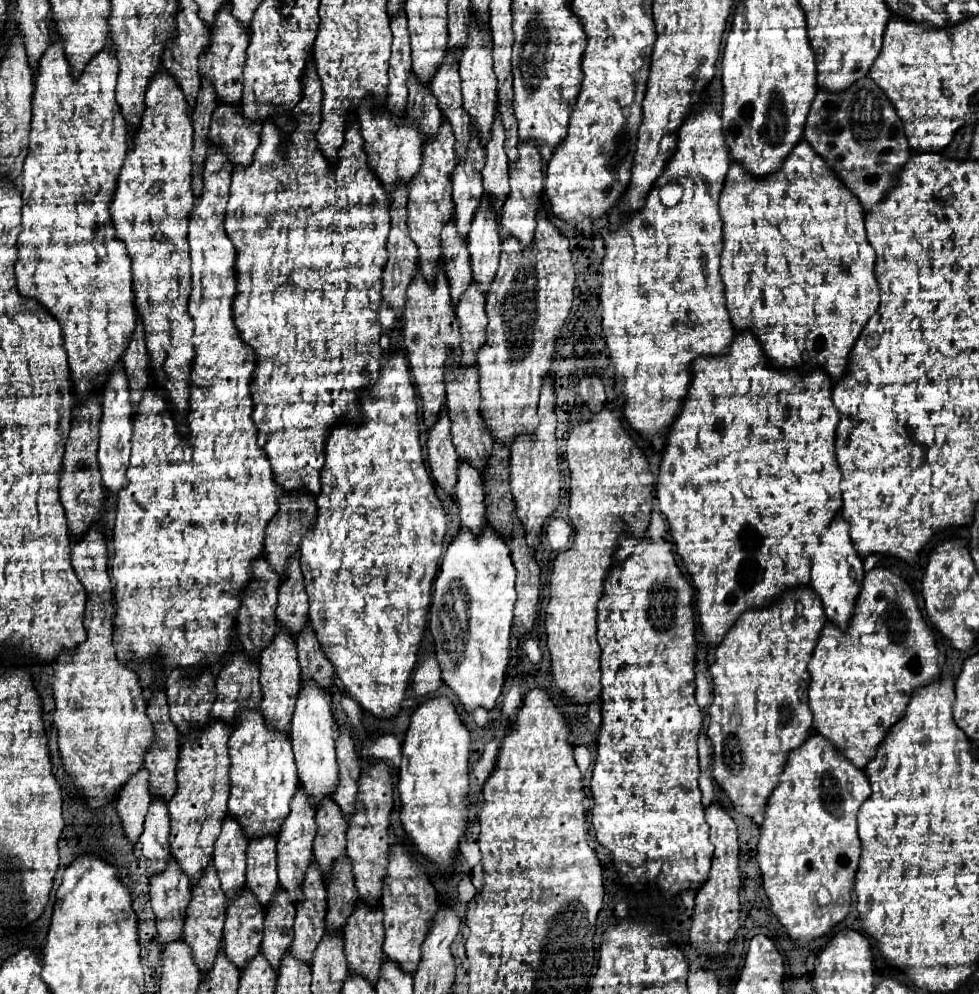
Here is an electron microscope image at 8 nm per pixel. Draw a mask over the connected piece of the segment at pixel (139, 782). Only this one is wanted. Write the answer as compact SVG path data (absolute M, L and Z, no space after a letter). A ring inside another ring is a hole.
M141 768L127 784L121 788L117 798L117 814L123 824L125 836L135 844L143 832L143 822L147 816L147 808L151 802L151 794L147 790L149 772Z

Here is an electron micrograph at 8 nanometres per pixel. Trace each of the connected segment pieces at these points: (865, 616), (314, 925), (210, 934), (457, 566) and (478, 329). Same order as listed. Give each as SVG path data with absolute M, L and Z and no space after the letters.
M873 568L863 578L863 590L857 598L857 608L849 622L849 628L839 630L831 622L827 622L809 662L809 708L813 712L813 730L825 736L849 762L853 762L853 766L865 770L867 762L875 756L891 726L905 716L913 692L941 678L937 654L939 650L935 636L923 622L909 584L887 568Z
M315 862L309 866L303 890L305 900L297 904L295 940L291 950L297 960L311 964L313 950L317 948L325 934L325 912L327 912L327 890Z
M207 866L203 878L197 882L197 886L193 888L191 894L193 894L193 898L187 908L187 918L185 918L185 942L191 946L193 960L197 962L199 972L205 976L213 968L215 956L221 948L223 922L225 922L225 910L227 910L227 900L225 900L225 894L221 892L219 878L217 878L217 872L213 866Z
M489 526L481 536L473 536L465 528L461 528L455 540L447 546L439 576L435 580L429 630L433 636L441 678L453 690L463 710L469 714L477 708L491 710L501 694L505 682L505 668L509 664L513 606L515 606L515 568L507 544L501 542L501 538L497 538L497 534L489 530Z
M473 282L463 294L457 306L459 330L461 330L461 366L475 366L477 350L485 344L485 296L477 290L477 282Z

